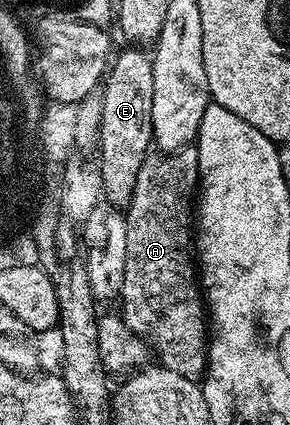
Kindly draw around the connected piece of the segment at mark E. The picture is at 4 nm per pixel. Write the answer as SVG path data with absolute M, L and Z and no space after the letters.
M132 45L120 56L111 60L102 79L102 90L98 95L102 117L100 118L100 163L103 198L112 202L116 209L127 208L134 193L134 181L138 179L138 169L150 154L152 138L152 102L154 101L154 73L152 56L147 50Z

